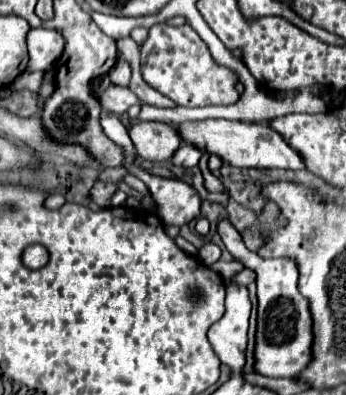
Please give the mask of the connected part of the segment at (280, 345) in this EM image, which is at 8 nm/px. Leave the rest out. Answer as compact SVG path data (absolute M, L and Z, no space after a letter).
M218 219L218 235L226 249L244 267L258 275L258 333L256 333L256 373L266 377L296 377L312 361L312 315L308 299L298 291L298 267L288 257L262 259L248 251L242 243L240 233L228 219Z

